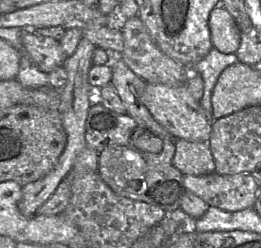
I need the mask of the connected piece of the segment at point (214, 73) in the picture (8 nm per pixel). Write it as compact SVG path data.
M213 47L202 60L188 69L190 73L198 73L203 79L204 93L200 104L211 122L214 120L211 96L215 84L223 70L237 62L238 58L235 53L224 54Z

